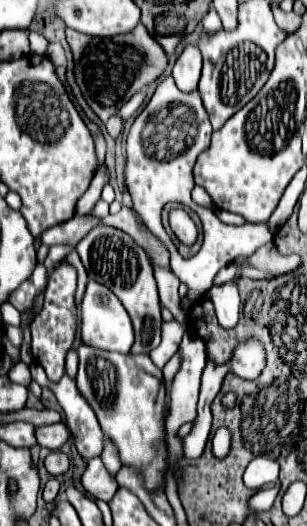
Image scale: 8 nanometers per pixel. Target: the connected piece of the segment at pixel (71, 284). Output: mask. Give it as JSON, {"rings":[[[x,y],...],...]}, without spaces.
{"rings":[[[62,264],[48,276],[44,308],[36,318],[36,322],[30,324],[32,356],[46,370],[46,376],[50,382],[58,382],[58,378],[64,376],[66,352],[72,348],[72,342],[78,332],[78,310],[76,310],[74,296],[76,296],[76,270],[68,264]]]}

